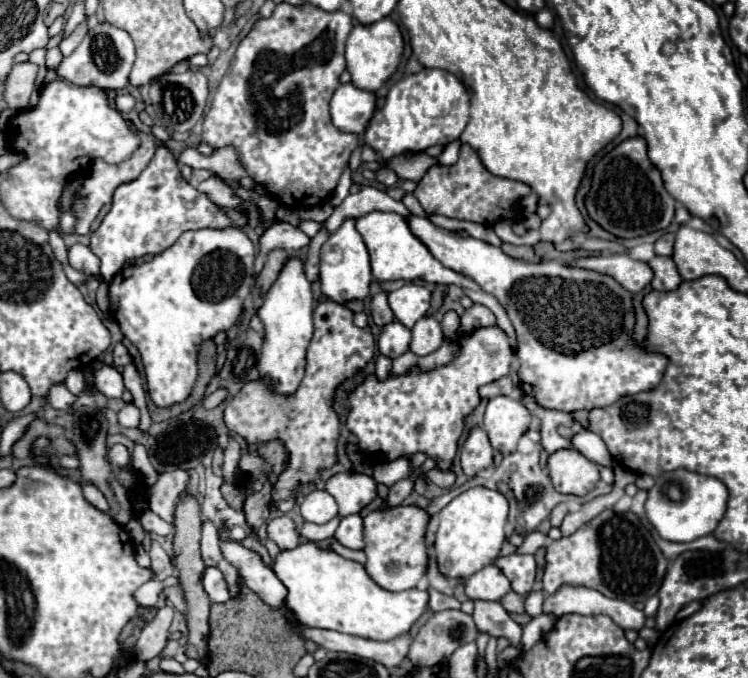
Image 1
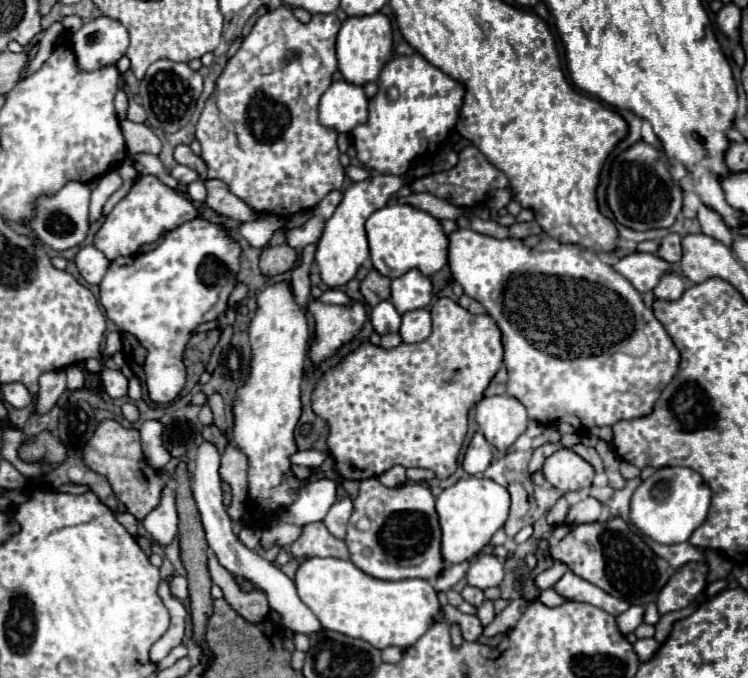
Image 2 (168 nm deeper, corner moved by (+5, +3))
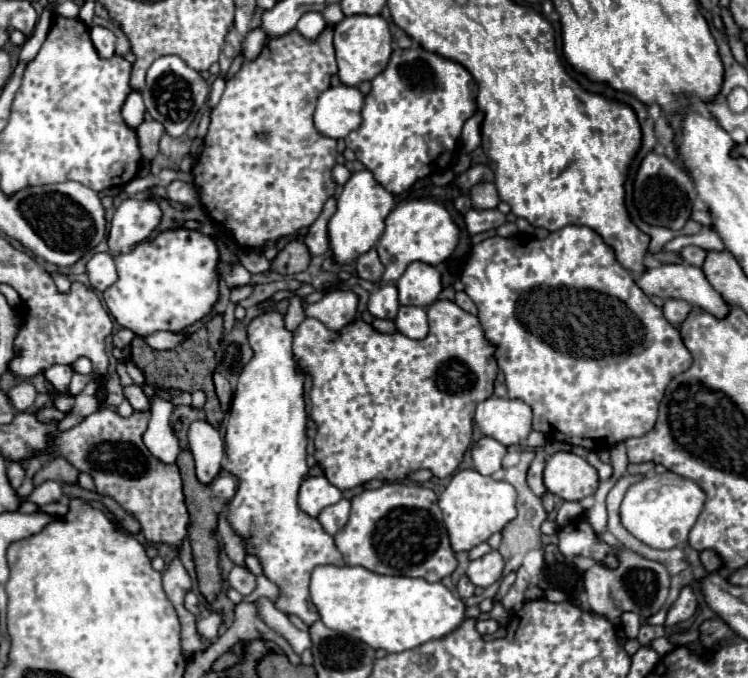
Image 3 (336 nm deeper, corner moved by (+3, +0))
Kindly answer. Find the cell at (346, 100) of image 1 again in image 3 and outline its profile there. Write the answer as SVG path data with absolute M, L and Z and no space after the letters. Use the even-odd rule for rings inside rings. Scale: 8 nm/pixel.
M336 85L326 89L318 97L318 105L314 111L316 129L324 137L332 137L332 139L346 137L362 123L362 115L360 115L362 103L364 103L364 95L358 91L358 87Z

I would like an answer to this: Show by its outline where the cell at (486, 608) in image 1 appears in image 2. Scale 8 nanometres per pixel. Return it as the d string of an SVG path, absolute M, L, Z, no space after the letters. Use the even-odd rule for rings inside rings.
M464 586L462 590L462 598L474 606L480 606L486 598L484 598L484 592L480 588L474 588L474 586Z

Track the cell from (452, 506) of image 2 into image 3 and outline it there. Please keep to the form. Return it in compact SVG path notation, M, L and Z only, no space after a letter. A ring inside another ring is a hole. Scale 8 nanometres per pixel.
M464 469L452 477L450 485L440 495L440 509L444 513L452 551L470 551L472 547L488 541L496 531L502 531L502 527L516 517L516 491L506 481L494 481L474 469Z

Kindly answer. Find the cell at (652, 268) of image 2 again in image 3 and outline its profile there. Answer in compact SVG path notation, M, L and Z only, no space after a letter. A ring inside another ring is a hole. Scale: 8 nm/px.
M670 263L670 265L660 265L654 269L646 269L642 275L636 277L636 285L646 293L646 295L658 295L662 299L684 299L716 317L724 317L728 313L728 305L722 299L718 291L712 289L712 285L706 281L702 269L688 265L688 263Z

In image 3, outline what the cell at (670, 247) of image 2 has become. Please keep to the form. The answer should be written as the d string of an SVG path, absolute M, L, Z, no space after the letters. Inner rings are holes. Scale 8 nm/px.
M688 245L688 247L684 247L684 249L680 251L680 257L682 257L686 263L690 263L690 265L694 265L694 267L700 267L700 265L704 263L706 249L700 249L700 247Z

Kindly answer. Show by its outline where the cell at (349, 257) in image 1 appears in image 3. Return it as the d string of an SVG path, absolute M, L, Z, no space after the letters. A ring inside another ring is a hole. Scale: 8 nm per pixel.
M358 171L352 173L348 183L342 187L342 193L338 197L338 209L332 215L328 223L328 239L332 249L332 259L338 265L350 265L360 255L370 251L384 231L384 219L392 211L394 195L386 191L370 171Z

